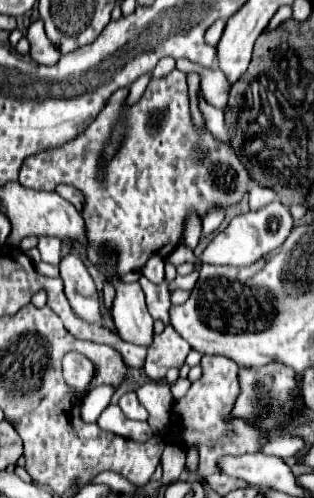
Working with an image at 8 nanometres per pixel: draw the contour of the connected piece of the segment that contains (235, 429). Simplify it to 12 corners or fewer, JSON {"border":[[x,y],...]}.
{"border":[[203,356],[179,400],[179,440],[199,444],[199,474],[259,452],[263,434],[227,416],[237,364]]}

